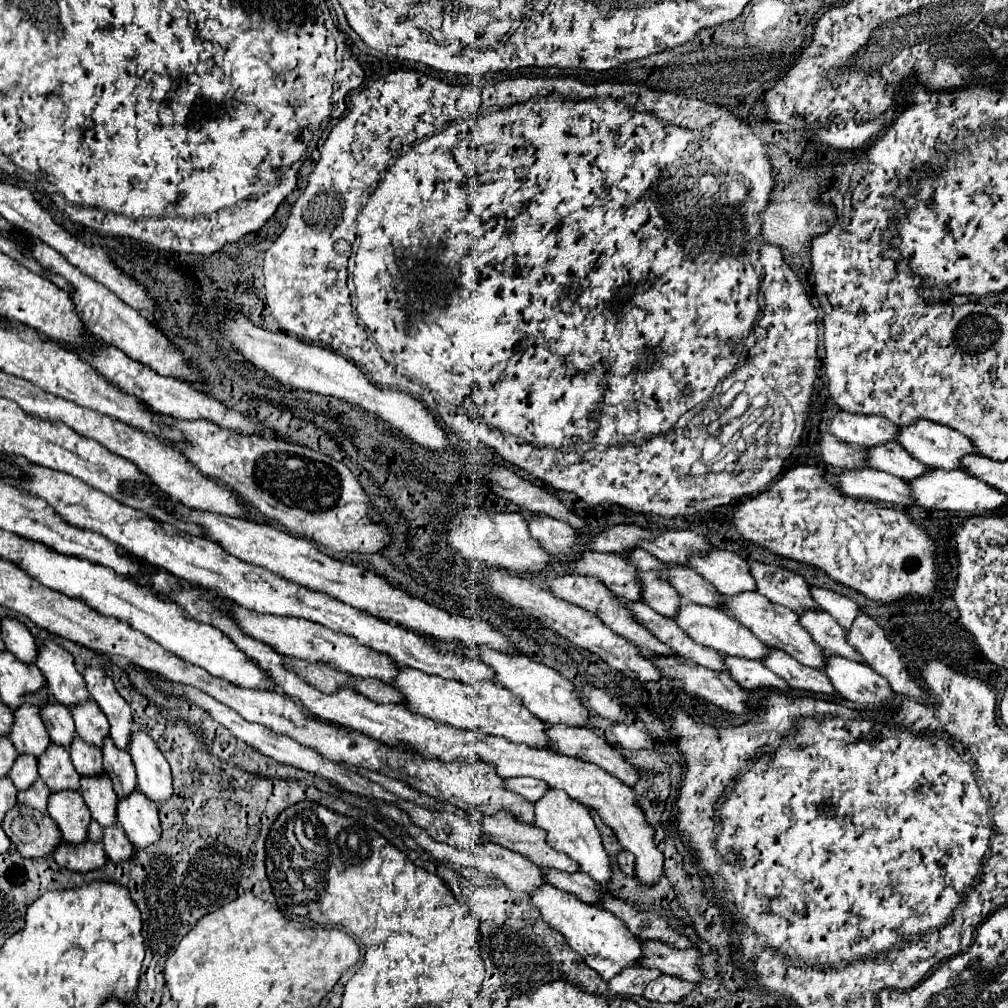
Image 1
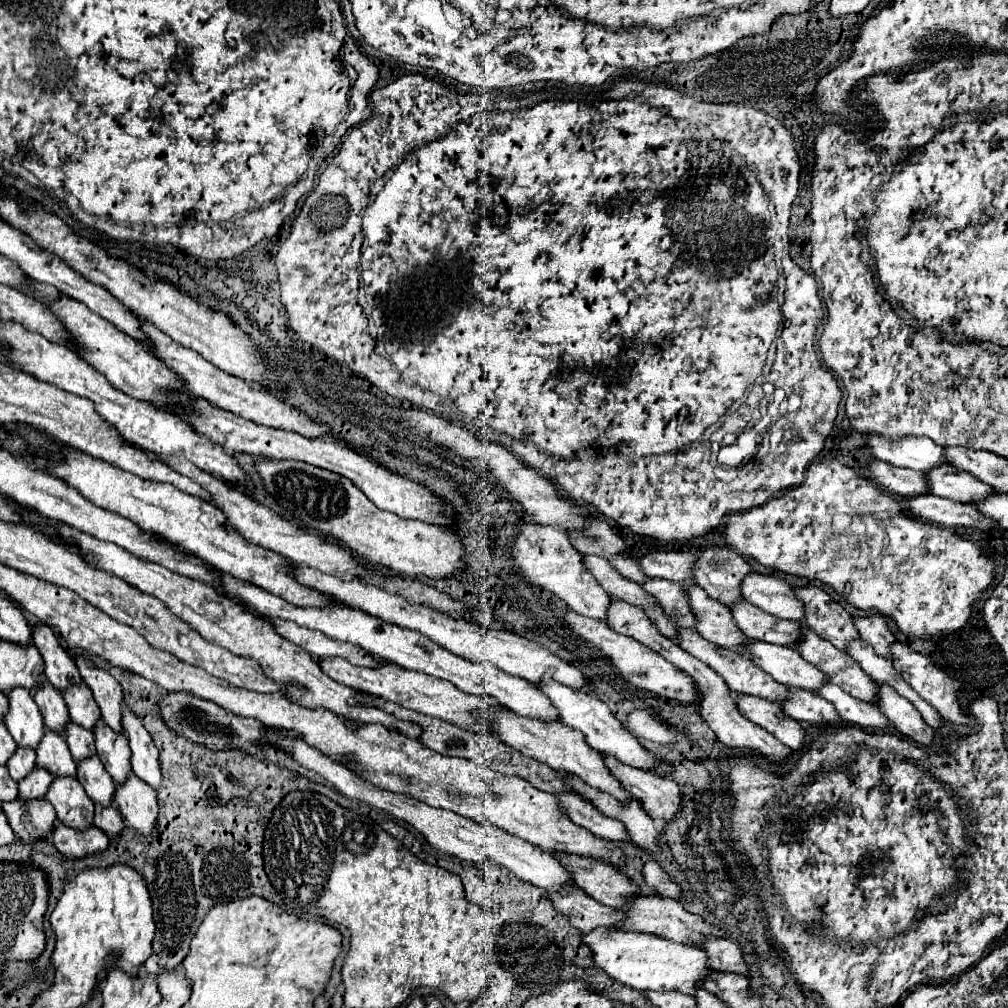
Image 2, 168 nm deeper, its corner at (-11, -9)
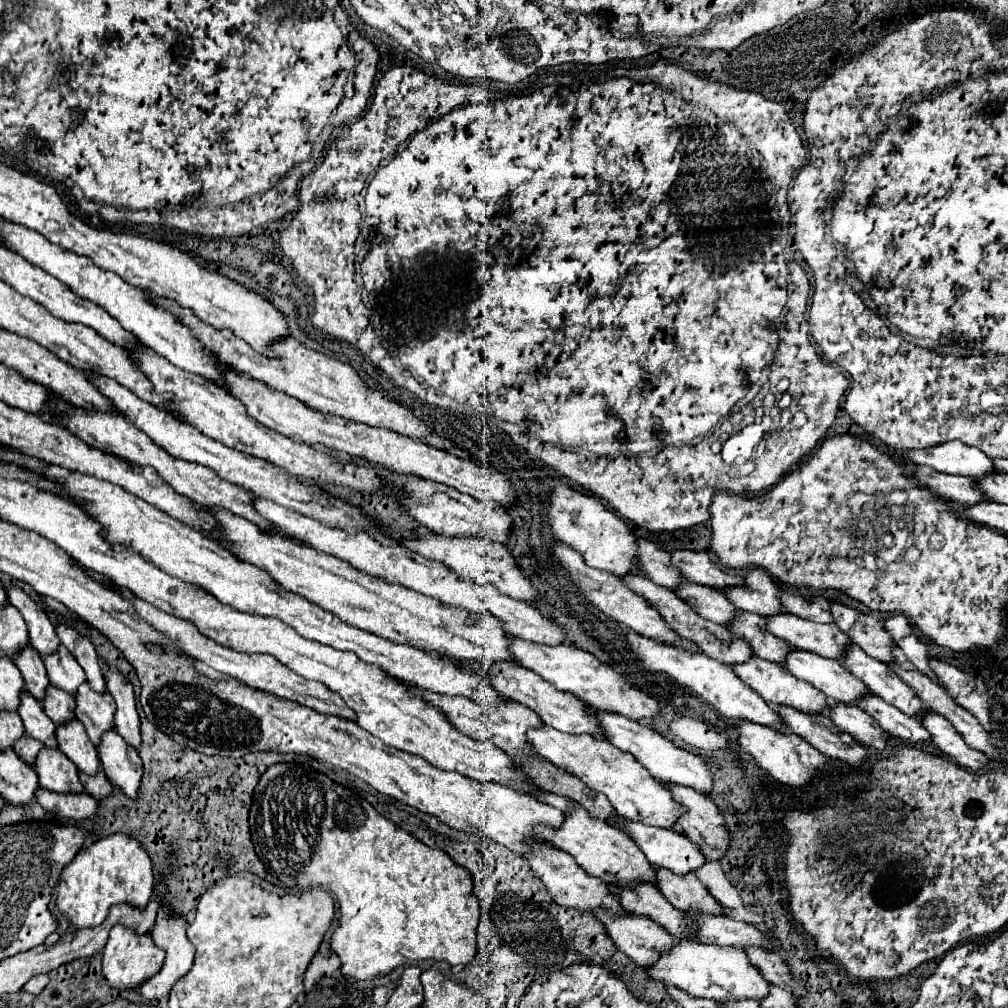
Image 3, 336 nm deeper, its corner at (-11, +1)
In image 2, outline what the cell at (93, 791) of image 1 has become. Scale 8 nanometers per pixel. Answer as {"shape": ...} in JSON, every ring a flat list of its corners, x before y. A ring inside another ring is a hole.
{"shape":[[91,756,77,764,77,780,83,784,87,796,99,804,113,804,115,782,107,776,103,762,97,756]]}

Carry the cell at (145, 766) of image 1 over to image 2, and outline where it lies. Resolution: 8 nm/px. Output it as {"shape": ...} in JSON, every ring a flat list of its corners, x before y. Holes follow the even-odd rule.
{"shape":[[123,710,123,728,133,752,131,756,133,774,139,776,149,786,153,786,155,790,159,790,163,784,163,772,159,764,159,750,155,748,151,734,145,730,141,720,131,710]]}

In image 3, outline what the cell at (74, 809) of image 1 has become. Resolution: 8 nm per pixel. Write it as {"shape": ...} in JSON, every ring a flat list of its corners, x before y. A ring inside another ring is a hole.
{"shape":[[47,746,39,750,33,770,39,776,41,788,57,794,79,794,83,790,83,784,79,782,79,770,75,770,75,764,63,758,63,752,59,750,51,750]]}

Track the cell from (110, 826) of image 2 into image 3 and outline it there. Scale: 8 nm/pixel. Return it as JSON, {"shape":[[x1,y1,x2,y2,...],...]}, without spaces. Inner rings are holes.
{"shape":[[99,770,101,774,83,774,79,772,79,778,81,778,81,784,85,786,85,792,91,794,93,798,105,798,107,794,111,794,111,782,107,780,107,776,103,774,103,770]]}

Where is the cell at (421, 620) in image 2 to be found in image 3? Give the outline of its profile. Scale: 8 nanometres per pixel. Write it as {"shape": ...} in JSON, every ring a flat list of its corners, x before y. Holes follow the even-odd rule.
{"shape":[[511,638,511,652,519,660,517,662,519,666,533,670,547,682,555,684,559,690,577,694,581,700,591,702,591,706,597,710,611,710,635,722,645,722,647,726,651,726,653,718,659,714,659,702,655,698,637,690,611,666,607,666,593,654,579,650,577,646,543,646,543,644,527,642,521,638]]}

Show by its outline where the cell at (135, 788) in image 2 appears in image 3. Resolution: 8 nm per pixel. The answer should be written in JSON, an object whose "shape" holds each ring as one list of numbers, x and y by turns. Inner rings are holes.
{"shape":[[107,730,97,746,97,754,111,784,119,786,129,798,137,798,143,776,143,764,137,750,129,746,117,730]]}

